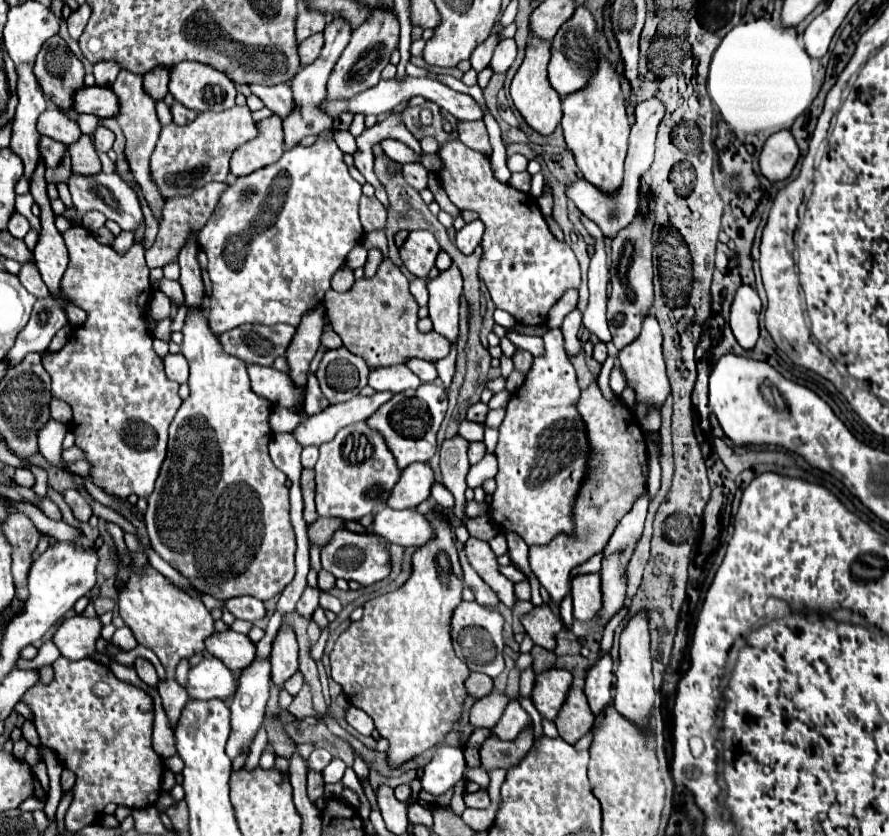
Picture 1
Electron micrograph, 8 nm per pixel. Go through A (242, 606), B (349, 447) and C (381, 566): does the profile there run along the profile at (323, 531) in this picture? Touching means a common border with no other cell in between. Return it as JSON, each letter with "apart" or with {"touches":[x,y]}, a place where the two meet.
{"A":"apart","B":{"touches":[332,517]},"C":{"touches":[332,537]}}

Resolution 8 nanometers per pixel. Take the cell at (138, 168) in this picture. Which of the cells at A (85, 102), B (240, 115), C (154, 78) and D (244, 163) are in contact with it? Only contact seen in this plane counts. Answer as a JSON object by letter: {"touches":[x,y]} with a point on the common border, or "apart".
{"A":{"touches":[117,101]},"B":{"touches":[149,167]},"C":{"touches":[146,92]},"D":"apart"}

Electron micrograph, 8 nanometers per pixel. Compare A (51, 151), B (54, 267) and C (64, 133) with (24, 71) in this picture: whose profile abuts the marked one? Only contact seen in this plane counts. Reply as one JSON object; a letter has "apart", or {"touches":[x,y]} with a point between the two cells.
{"A":{"touches":[38,145]},"B":{"touches":[36,167]},"C":{"touches":[36,122]}}

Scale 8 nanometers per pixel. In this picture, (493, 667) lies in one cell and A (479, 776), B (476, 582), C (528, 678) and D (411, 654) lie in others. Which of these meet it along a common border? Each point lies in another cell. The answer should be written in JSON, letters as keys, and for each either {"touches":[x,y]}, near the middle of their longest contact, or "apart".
{"A":"apart","B":{"touches":[483,606]},"C":"apart","D":{"touches":[451,640]}}

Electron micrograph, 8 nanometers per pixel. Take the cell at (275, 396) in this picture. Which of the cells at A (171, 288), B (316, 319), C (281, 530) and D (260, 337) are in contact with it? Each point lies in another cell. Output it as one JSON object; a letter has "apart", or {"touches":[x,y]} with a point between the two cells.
{"A":"apart","B":{"touches":[294,381]},"C":{"touches":[256,392]},"D":{"touches":[259,364]}}

